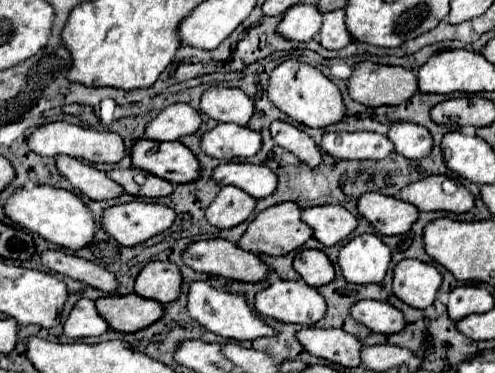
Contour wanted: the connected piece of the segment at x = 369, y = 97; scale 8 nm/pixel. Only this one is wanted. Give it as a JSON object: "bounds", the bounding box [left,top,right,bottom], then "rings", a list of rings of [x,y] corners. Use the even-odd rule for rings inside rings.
{"bounds":[347,62,417,106],"rings":[[[359,62],[347,80],[349,96],[365,106],[401,104],[417,92],[417,78],[401,66]]]}

